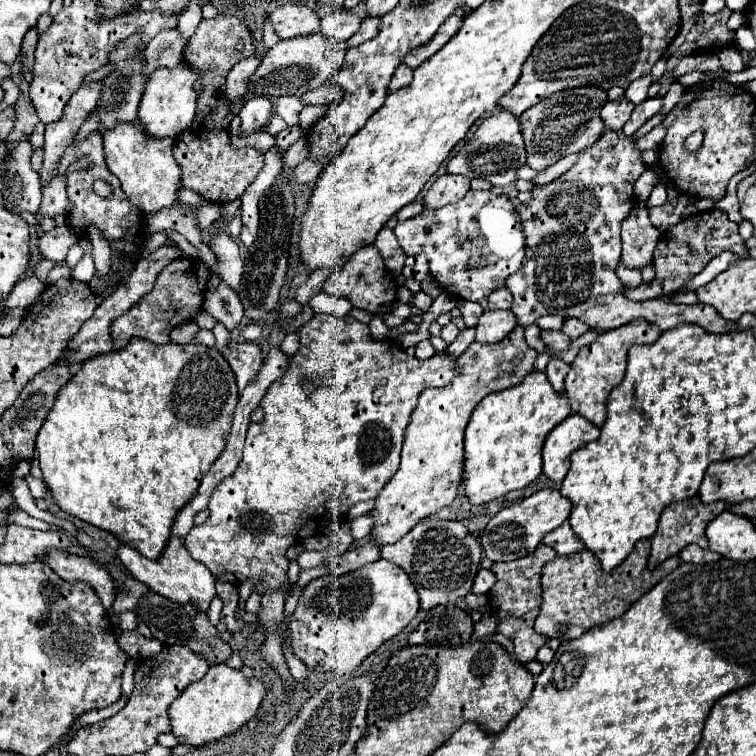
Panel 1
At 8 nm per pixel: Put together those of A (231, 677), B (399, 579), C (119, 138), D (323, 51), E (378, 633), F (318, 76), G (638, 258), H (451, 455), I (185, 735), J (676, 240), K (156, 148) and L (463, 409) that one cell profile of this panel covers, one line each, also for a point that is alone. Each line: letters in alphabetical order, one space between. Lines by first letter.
A I
B E
C K
D F
G
H L
J

